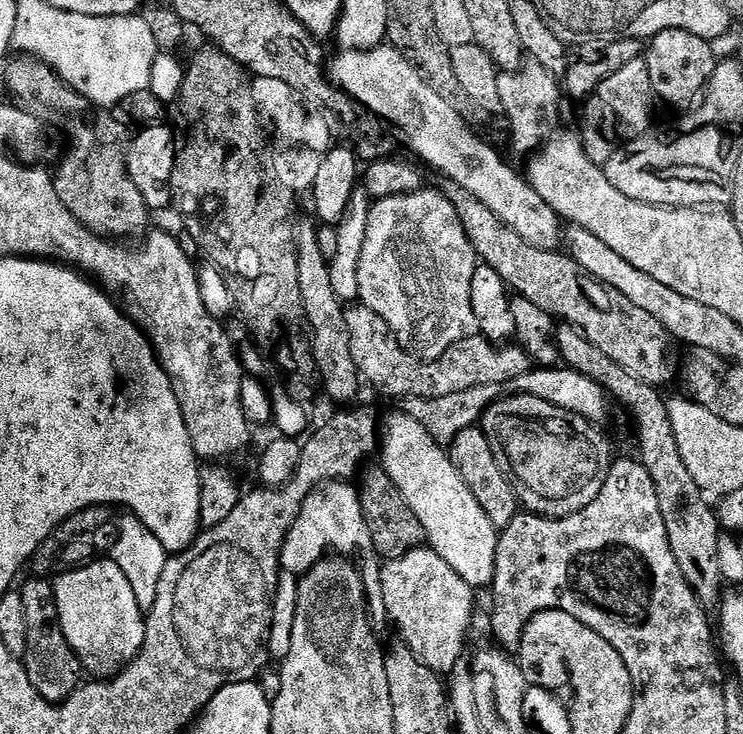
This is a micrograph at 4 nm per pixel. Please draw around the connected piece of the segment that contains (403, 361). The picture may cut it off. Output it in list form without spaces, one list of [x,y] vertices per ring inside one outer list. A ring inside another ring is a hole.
[[[363,302],[346,311],[346,326],[350,334],[350,354],[358,366],[365,385],[373,384],[384,396],[399,398],[447,398],[474,390],[474,386],[508,385],[530,372],[530,361],[518,346],[497,346],[479,334],[467,336],[437,360],[419,360],[396,340],[396,335]],[[357,307],[357,308],[356,308]],[[512,347],[512,348],[508,348]]]

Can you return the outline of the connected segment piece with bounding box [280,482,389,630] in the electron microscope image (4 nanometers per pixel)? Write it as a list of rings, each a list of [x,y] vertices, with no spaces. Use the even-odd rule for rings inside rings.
[[[333,482],[309,494],[304,504],[304,511],[301,512],[284,542],[280,566],[283,571],[299,578],[329,554],[345,558],[360,556],[358,567],[368,595],[368,614],[372,618],[373,628],[380,630],[383,629],[383,624],[389,623],[386,602],[382,598],[382,578],[380,577],[382,561],[374,550],[374,538],[370,534],[366,514],[362,514],[360,493],[355,487],[350,487],[352,486],[346,482]]]

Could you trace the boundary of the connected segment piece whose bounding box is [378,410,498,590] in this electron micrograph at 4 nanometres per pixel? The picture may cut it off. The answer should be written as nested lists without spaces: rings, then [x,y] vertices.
[[[396,410],[393,416],[383,417],[378,432],[379,456],[392,485],[406,498],[406,506],[418,514],[427,547],[433,548],[472,589],[487,589],[496,570],[498,529],[486,518],[478,498],[470,494],[470,486],[462,482],[462,474],[458,474],[445,445],[430,438],[420,422]]]

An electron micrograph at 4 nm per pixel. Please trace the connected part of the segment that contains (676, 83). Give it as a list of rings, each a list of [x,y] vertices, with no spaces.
[[[662,30],[662,34],[647,41],[646,59],[650,82],[657,97],[661,101],[673,100],[678,107],[685,107],[684,109],[695,105],[705,95],[708,83],[716,72],[718,55],[716,56],[712,48],[715,47],[709,41],[698,38],[698,34],[690,34],[686,30]]]

